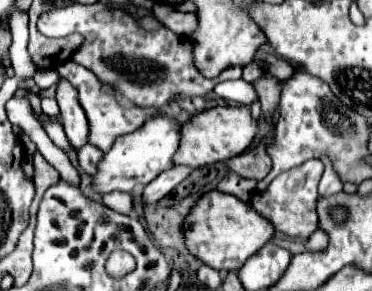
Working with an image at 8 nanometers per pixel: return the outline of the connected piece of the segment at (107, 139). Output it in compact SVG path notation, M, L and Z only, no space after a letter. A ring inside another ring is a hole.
M63 62L63 66L59 66L57 72L61 74L61 78L69 80L71 86L79 92L79 104L81 104L81 108L85 110L87 120L89 120L89 142L91 142L93 146L97 146L101 152L111 150L113 142L115 142L119 136L129 134L131 130L137 130L137 128L147 120L147 114L143 114L143 110L139 110L137 106L125 108L125 106L119 104L119 100L117 100L113 94L107 94L107 92L101 88L101 82L97 80L97 76L91 74L91 70L83 68L83 66L77 66L77 64L73 64L73 62Z

